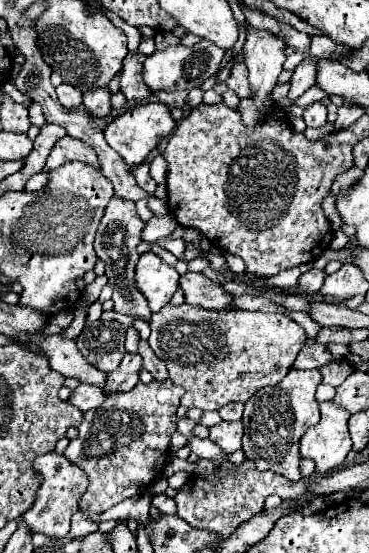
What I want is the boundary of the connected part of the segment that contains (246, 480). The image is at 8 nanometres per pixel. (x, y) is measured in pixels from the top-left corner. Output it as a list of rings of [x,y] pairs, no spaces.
[[[249,459],[239,465],[239,477],[225,475],[221,471],[221,479],[225,481],[225,485],[221,485],[221,489],[209,489],[209,485],[205,485],[203,481],[189,481],[187,485],[183,485],[179,489],[179,493],[175,495],[177,515],[197,529],[213,529],[213,531],[217,531],[219,537],[229,537],[241,523],[245,523],[249,517],[257,515],[259,511],[263,511],[263,501],[271,493],[277,493],[281,499],[305,499],[305,501],[309,501],[309,509],[313,513],[317,513],[325,507],[325,495],[311,495],[307,489],[307,481],[293,483],[279,473],[257,471],[253,461],[249,461]]]

